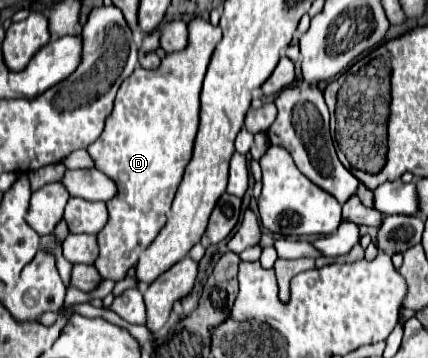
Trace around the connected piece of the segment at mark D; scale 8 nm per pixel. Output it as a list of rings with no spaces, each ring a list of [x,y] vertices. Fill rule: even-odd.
[[[192,18],[188,22],[186,50],[166,54],[156,70],[136,68],[122,82],[104,132],[86,148],[94,160],[94,168],[118,186],[118,194],[106,202],[108,222],[96,234],[100,254],[94,266],[104,280],[124,280],[128,268],[136,266],[140,254],[166,224],[176,188],[192,158],[202,80],[220,38],[220,26],[212,26],[204,18]]]

